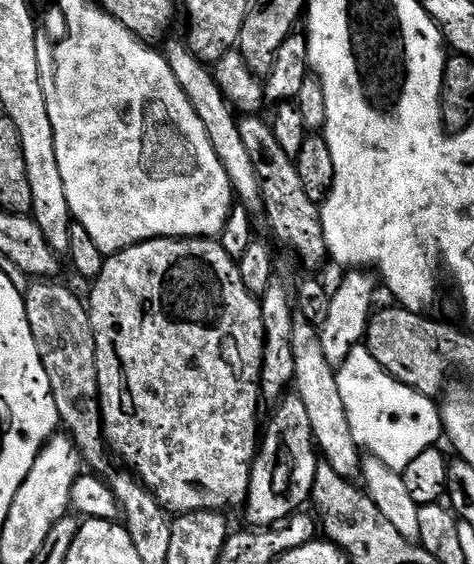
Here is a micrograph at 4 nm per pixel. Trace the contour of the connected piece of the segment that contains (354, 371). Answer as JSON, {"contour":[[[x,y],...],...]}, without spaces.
{"contour":[[[365,347],[354,349],[352,355],[337,366],[336,372],[340,399],[344,399],[344,411],[348,411],[348,423],[358,448],[384,463],[386,469],[401,473],[420,451],[433,449],[439,444],[438,440],[443,440],[439,406],[412,387],[388,379]]]}

